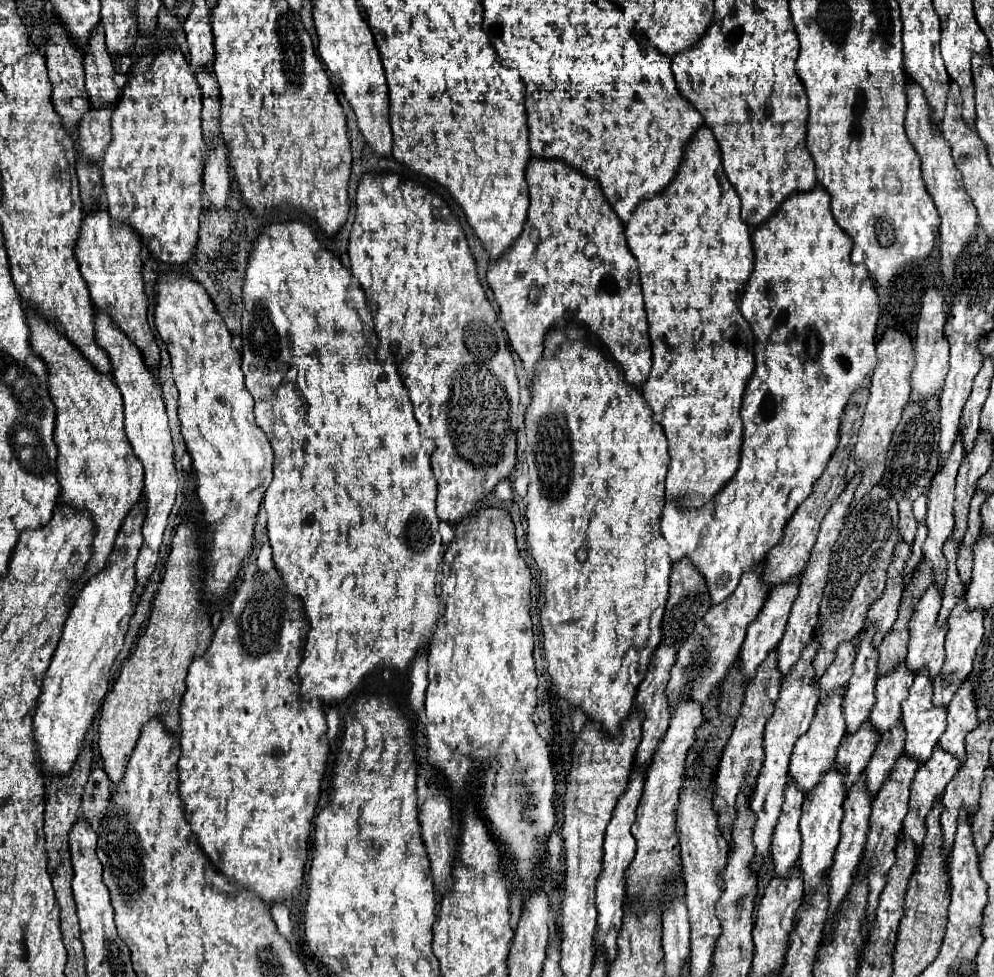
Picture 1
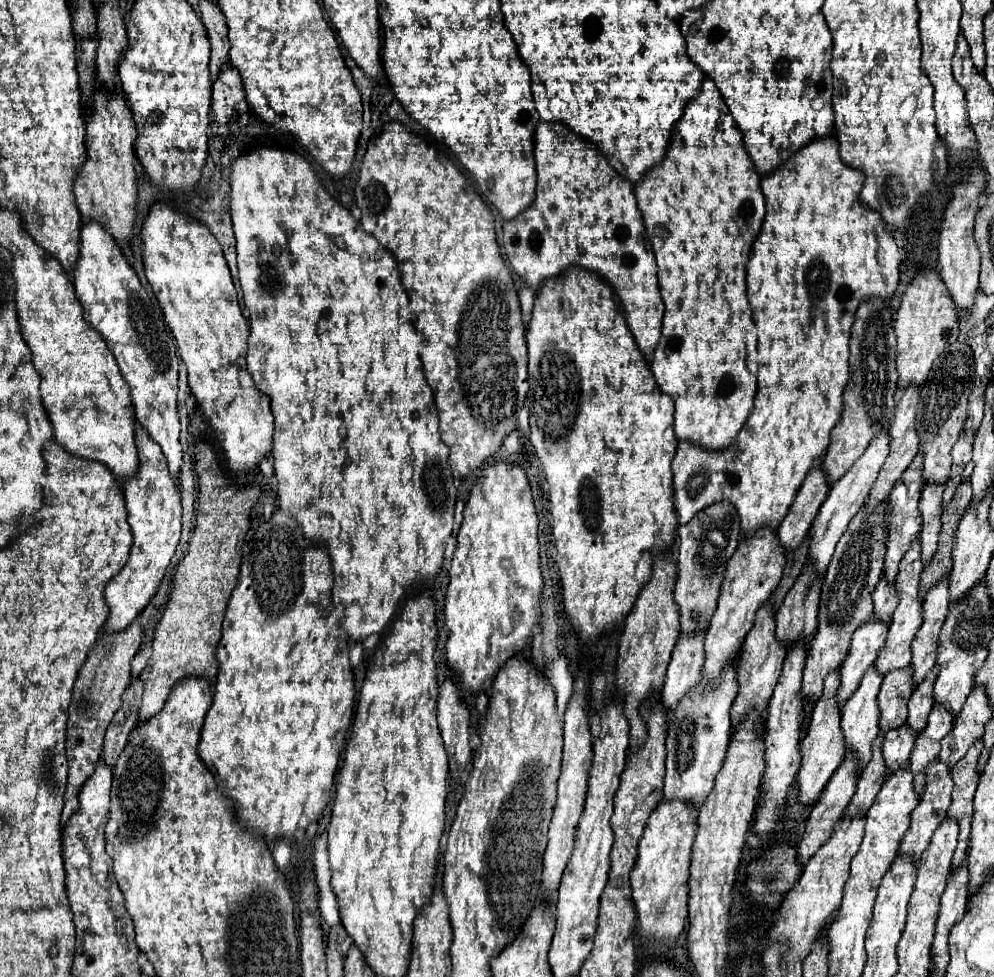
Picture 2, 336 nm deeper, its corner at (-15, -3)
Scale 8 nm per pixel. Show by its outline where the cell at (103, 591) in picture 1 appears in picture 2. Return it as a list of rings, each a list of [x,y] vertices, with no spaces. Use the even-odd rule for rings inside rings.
[[[136,423],[136,447],[138,447],[138,471],[128,477],[122,485],[128,507],[128,523],[132,529],[134,545],[130,549],[130,559],[124,569],[112,577],[106,585],[106,603],[110,607],[110,617],[104,625],[106,631],[122,631],[136,619],[140,611],[146,609],[150,599],[154,597],[164,571],[176,551],[182,529],[182,505],[180,505],[180,489],[176,479],[172,479],[168,471],[168,463],[164,461],[162,449],[156,441],[150,439],[146,429]]]

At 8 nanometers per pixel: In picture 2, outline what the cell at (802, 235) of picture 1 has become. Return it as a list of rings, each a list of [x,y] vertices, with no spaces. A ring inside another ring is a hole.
[[[826,135],[822,139],[814,139],[808,145],[804,145],[800,151],[796,151],[782,167],[774,169],[772,173],[762,177],[762,193],[766,197],[766,217],[762,223],[762,229],[752,245],[752,253],[750,259],[746,263],[746,279],[748,279],[748,301],[750,301],[750,309],[754,315],[754,323],[758,327],[758,391],[754,397],[754,409],[750,413],[750,417],[746,419],[744,427],[740,429],[740,433],[736,435],[736,439],[722,451],[708,451],[700,445],[694,445],[690,441],[678,441],[678,449],[672,461],[672,473],[674,473],[674,509],[678,515],[678,523],[684,525],[686,521],[690,521],[698,511],[702,511],[704,507],[720,501],[720,499],[728,499],[740,515],[740,523],[742,523],[742,533],[750,535],[752,531],[756,531],[756,527],[762,525],[770,525],[770,527],[778,527],[780,521],[786,517],[792,499],[796,497],[804,477],[808,475],[810,467],[814,465],[814,461],[828,449],[830,445],[830,431],[832,427],[838,423],[840,415],[842,415],[842,391],[844,385],[850,379],[850,367],[848,367],[848,339],[850,339],[850,327],[854,323],[854,313],[858,309],[858,303],[878,295],[882,299],[890,299],[896,291],[898,285],[898,265],[900,265],[900,253],[896,247],[896,241],[890,233],[890,229],[886,227],[884,219],[880,217],[878,211],[866,207],[864,203],[860,203],[860,189],[864,183],[864,173],[860,169],[854,169],[850,165],[846,165],[840,155],[838,155],[838,141],[834,135]]]

